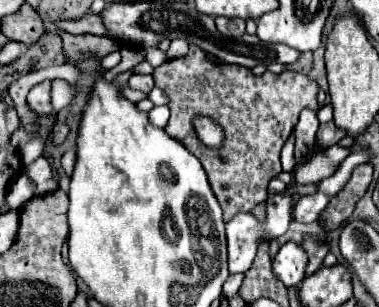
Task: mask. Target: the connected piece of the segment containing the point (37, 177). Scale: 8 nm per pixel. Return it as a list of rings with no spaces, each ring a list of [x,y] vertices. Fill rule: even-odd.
[[[43,156],[37,158],[33,164],[29,164],[27,172],[29,172],[31,180],[37,184],[35,194],[49,194],[49,192],[57,190],[57,184],[51,180],[51,166]]]

